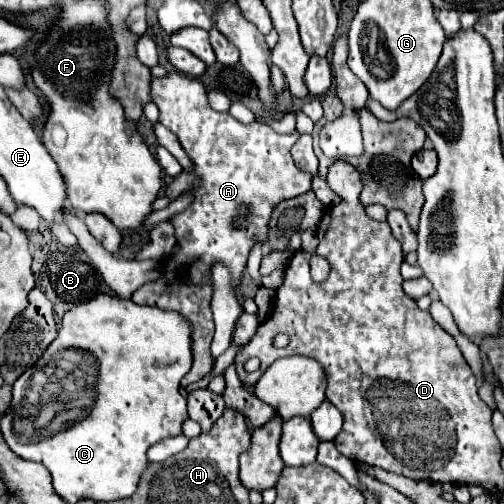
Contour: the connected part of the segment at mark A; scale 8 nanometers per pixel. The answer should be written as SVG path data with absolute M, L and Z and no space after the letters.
M170 72L164 78L152 78L150 98L160 110L160 122L178 136L182 148L194 162L194 174L180 172L168 186L166 194L174 200L182 190L194 188L196 198L188 210L170 218L180 252L166 260L162 278L138 288L132 300L136 304L156 306L162 310L176 310L192 322L194 364L190 374L182 380L182 386L186 388L210 374L214 366L214 358L210 356L210 340L214 336L210 310L210 264L214 260L222 260L230 268L232 284L236 286L256 238L266 242L272 208L286 198L308 192L314 176L296 168L290 156L290 148L298 140L298 132L278 134L262 122L244 126L230 114L214 112L208 104L206 88L196 78L176 72Z

